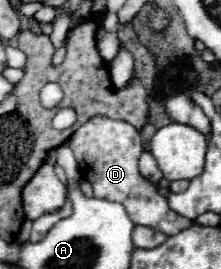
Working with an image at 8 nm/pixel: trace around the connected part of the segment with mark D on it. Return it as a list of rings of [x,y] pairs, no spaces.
[[[102,115],[92,117],[72,133],[70,149],[76,155],[82,177],[92,183],[94,197],[122,203],[136,225],[154,227],[166,235],[176,235],[192,225],[190,219],[176,215],[176,211],[168,207],[166,197],[158,193],[158,187],[140,175],[138,157],[142,153],[142,139],[138,129],[130,123],[114,121]]]

